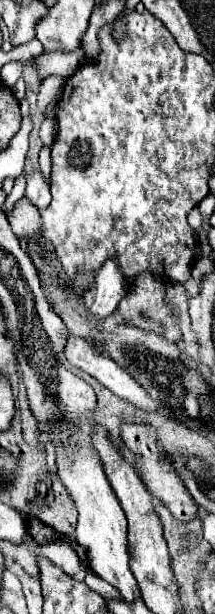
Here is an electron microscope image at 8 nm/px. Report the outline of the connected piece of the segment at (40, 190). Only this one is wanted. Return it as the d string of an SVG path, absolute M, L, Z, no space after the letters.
M35 171L31 175L27 175L27 191L25 197L39 209L45 209L51 203L51 193L47 183L43 181L41 171Z

